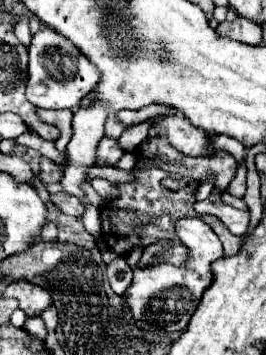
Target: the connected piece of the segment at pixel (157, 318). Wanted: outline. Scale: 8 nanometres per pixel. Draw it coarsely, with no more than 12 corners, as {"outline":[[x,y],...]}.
{"outline":[[181,218],[185,266],[137,268],[125,290],[133,318],[165,334],[185,330],[211,262],[217,234]]}

